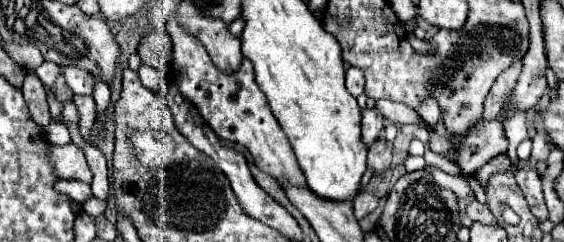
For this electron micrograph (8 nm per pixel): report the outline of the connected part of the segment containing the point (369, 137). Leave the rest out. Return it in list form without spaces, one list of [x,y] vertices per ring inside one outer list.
[[[366,108],[362,112],[362,142],[370,148],[380,138],[382,130],[384,118],[380,116],[380,112],[376,112],[376,108]]]

